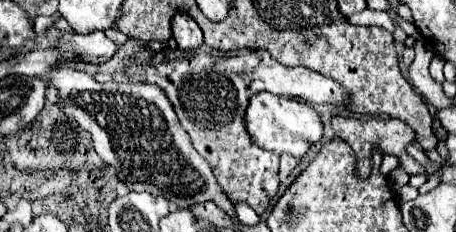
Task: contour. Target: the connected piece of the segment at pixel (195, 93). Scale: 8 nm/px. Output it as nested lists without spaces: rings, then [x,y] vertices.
[[[255,50],[247,54],[203,54],[193,52],[185,58],[167,62],[167,64],[139,64],[133,62],[127,66],[129,78],[137,78],[143,82],[157,84],[165,88],[181,126],[191,136],[195,150],[211,164],[217,182],[227,192],[233,204],[245,202],[259,216],[265,214],[271,200],[279,188],[279,156],[267,150],[257,148],[243,126],[243,114],[247,102],[253,94],[269,90],[271,94],[293,96],[313,104],[331,104],[331,106],[347,106],[351,96],[349,90],[341,84],[309,70],[305,66],[289,68],[277,62],[267,50]]]

